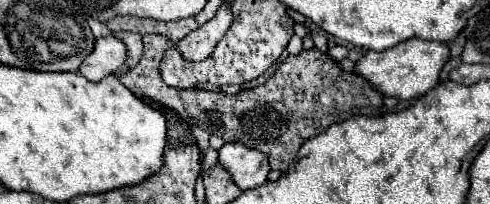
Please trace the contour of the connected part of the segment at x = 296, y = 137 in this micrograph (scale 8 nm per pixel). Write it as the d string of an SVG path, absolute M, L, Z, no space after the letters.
M144 35L142 61L120 81L134 95L148 97L174 109L188 125L196 125L210 135L222 137L224 141L238 141L266 153L270 167L282 173L296 159L296 153L306 139L316 137L330 125L356 115L380 115L384 105L384 95L374 89L372 83L354 71L344 71L328 53L320 53L318 49L302 51L296 57L290 55L264 85L246 89L238 95L222 95L216 91L180 91L166 85L160 77L158 65L164 59L168 45L170 41L164 35Z

